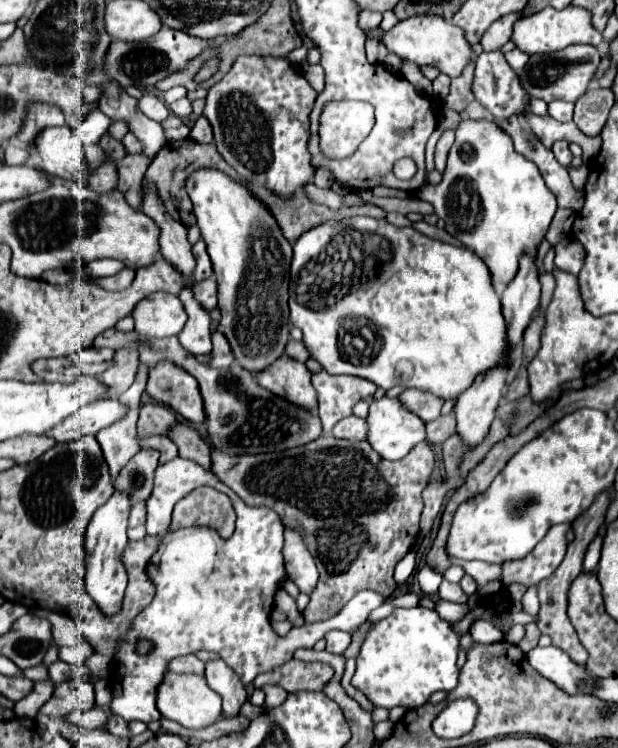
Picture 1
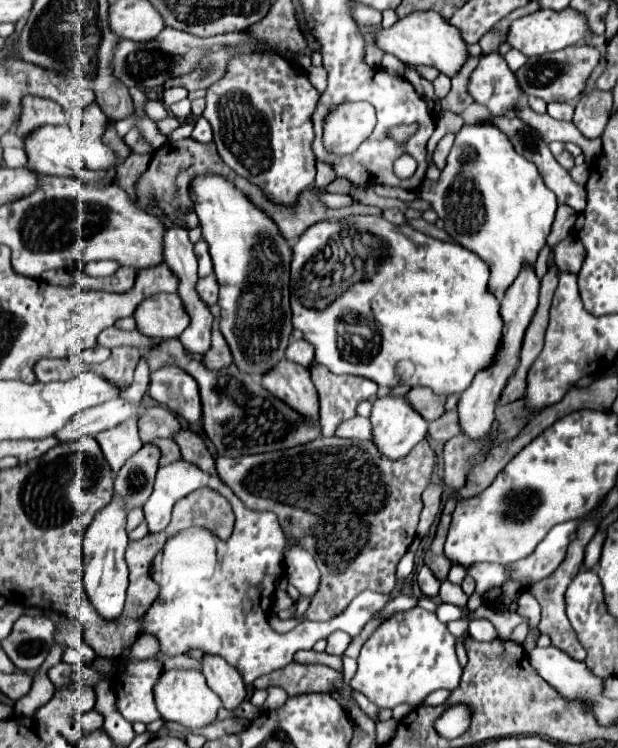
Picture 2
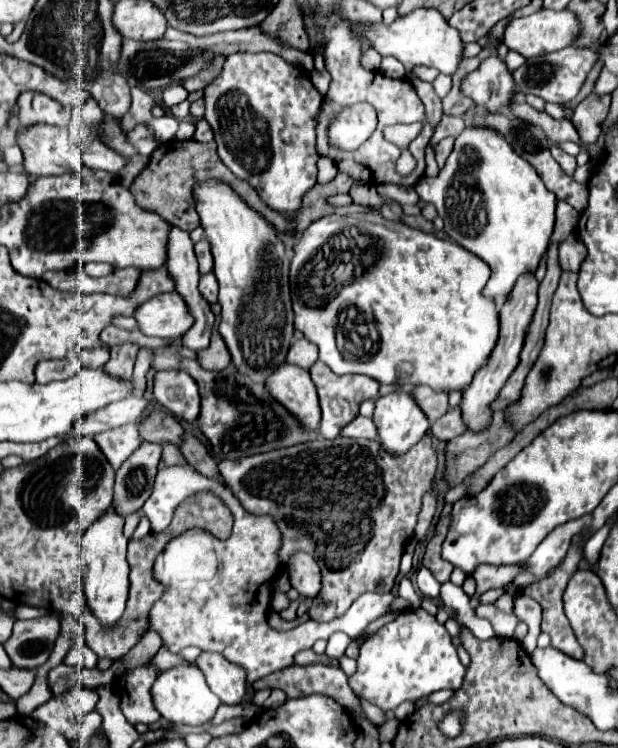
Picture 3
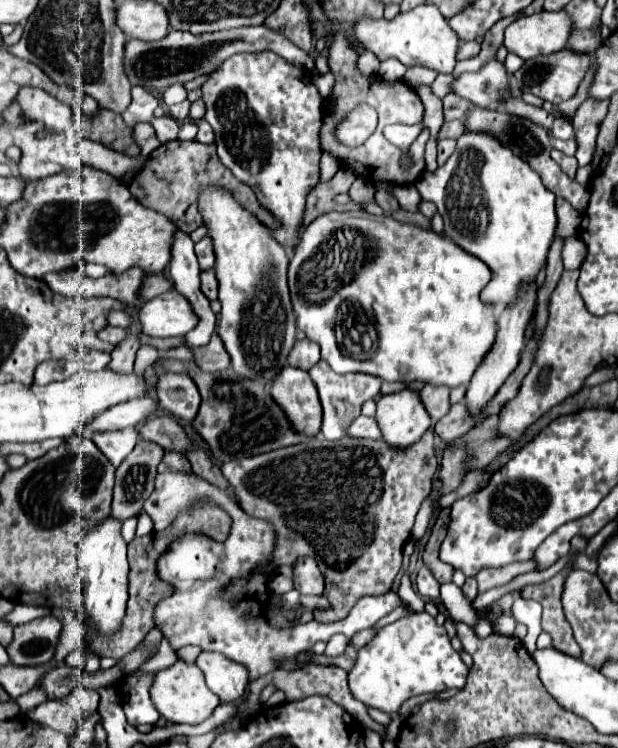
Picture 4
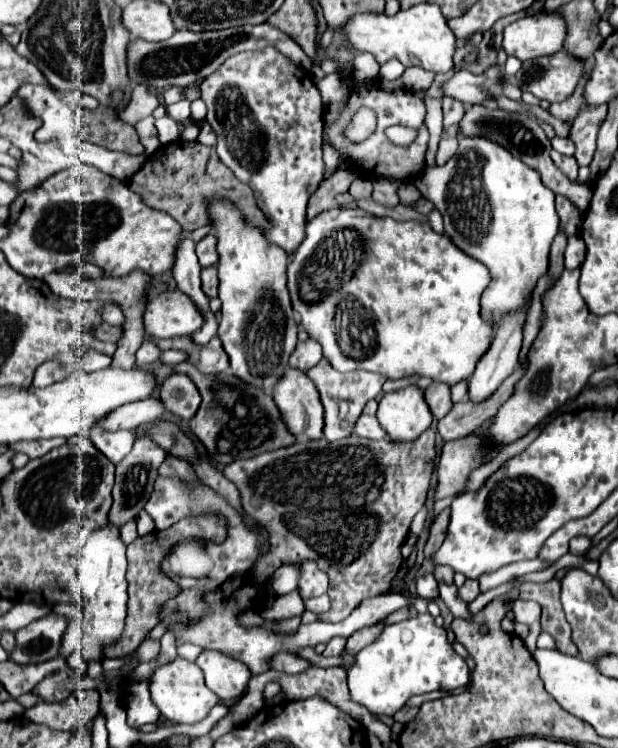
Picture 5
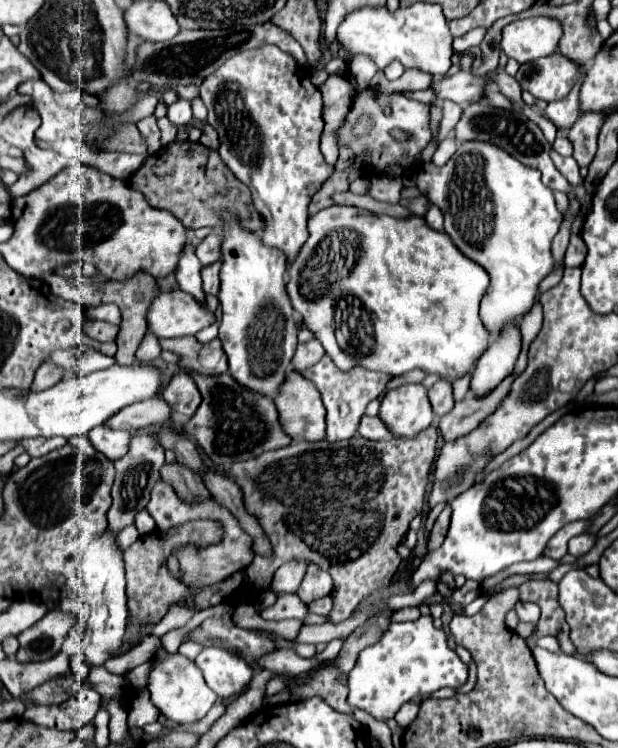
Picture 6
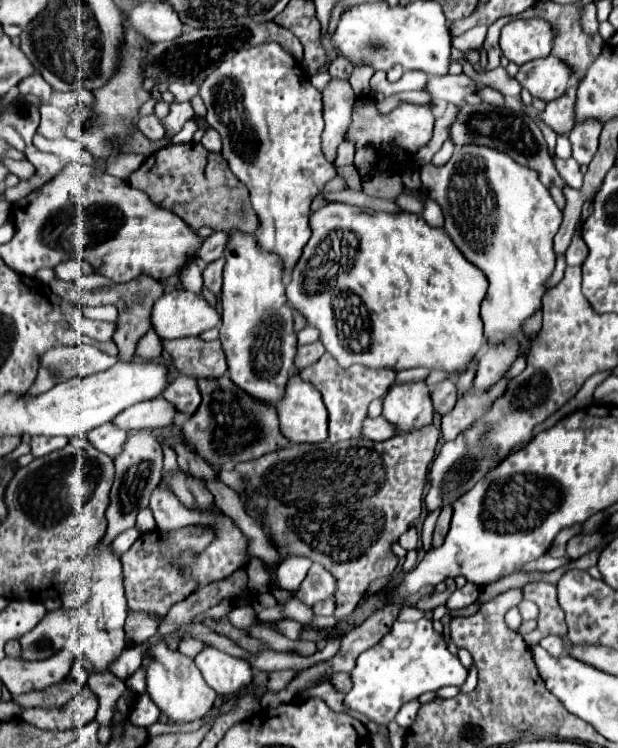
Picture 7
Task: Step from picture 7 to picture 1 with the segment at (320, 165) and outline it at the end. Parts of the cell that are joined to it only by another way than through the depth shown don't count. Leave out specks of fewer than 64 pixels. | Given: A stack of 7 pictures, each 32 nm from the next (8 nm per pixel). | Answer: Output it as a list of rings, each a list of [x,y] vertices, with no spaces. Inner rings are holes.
[[[240,56],[230,72],[208,90],[204,116],[212,124],[218,152],[244,180],[290,196],[314,176],[306,150],[308,114],[314,100],[314,88],[290,62],[270,56]]]

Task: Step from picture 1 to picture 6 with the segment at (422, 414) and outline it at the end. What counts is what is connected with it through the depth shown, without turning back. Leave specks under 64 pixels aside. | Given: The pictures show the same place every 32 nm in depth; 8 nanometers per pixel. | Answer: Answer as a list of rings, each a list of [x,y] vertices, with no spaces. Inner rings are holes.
[[[438,380],[430,390],[428,390],[428,400],[432,404],[434,414],[444,416],[452,410],[454,406],[454,398],[452,398],[452,384],[448,384],[446,380]]]

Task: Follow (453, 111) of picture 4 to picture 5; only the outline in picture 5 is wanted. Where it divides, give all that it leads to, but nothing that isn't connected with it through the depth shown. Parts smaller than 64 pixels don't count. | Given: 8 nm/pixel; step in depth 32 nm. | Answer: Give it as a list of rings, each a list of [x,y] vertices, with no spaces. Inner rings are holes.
[[[442,98],[444,102],[444,126],[452,126],[462,120],[466,106],[454,98]]]

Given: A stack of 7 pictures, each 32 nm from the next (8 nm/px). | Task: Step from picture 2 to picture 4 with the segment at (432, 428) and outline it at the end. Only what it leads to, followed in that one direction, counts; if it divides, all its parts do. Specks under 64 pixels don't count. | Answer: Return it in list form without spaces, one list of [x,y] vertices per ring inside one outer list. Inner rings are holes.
[[[454,404],[450,412],[434,424],[434,434],[438,434],[444,442],[452,442],[472,430],[468,424],[468,416],[464,416],[464,404]]]

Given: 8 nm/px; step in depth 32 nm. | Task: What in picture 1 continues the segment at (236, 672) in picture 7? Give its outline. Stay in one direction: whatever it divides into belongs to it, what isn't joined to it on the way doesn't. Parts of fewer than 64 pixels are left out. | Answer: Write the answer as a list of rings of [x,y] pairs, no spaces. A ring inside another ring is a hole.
[[[208,662],[206,664],[206,682],[208,686],[222,696],[222,714],[224,718],[234,718],[240,712],[240,706],[248,700],[244,684],[240,678],[222,662]]]

